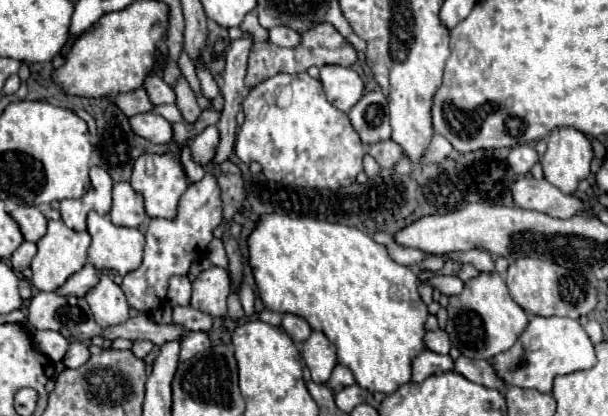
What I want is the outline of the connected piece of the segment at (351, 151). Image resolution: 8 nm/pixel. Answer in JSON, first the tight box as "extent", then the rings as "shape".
{"extent":[235,72,365,190],"shape":[[[307,72],[301,74],[277,74],[267,78],[253,90],[249,90],[243,100],[245,122],[235,138],[235,154],[241,162],[259,162],[263,174],[281,184],[301,186],[301,188],[319,188],[319,190],[337,190],[355,182],[357,174],[363,172],[363,154],[365,148],[359,142],[351,122],[347,122],[347,114],[337,110],[327,102],[323,84],[311,78]]]}

